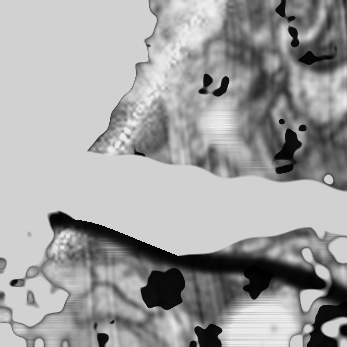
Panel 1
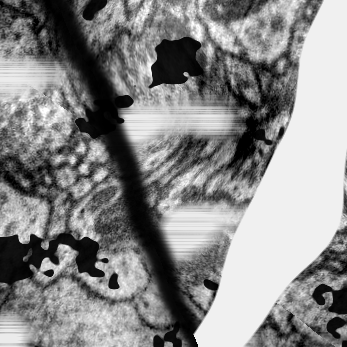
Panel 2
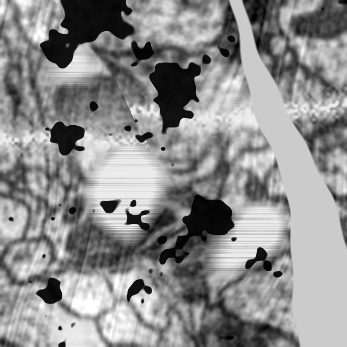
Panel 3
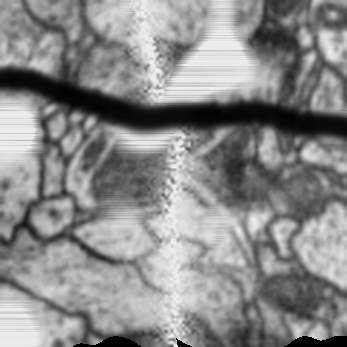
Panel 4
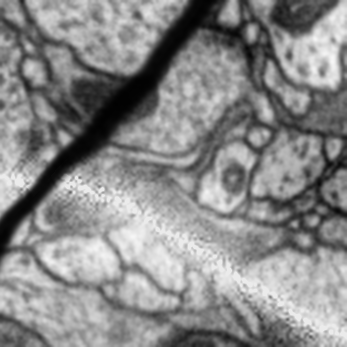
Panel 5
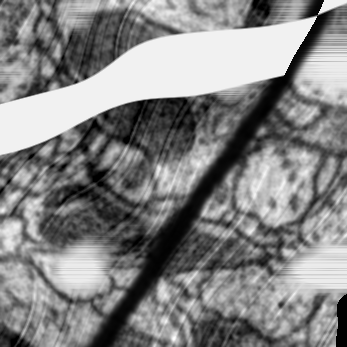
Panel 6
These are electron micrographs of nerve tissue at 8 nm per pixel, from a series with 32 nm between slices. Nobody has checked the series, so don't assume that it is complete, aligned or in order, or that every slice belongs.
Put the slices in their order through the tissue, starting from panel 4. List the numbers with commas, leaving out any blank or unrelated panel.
4, 2, 3, 1, 6, 5

